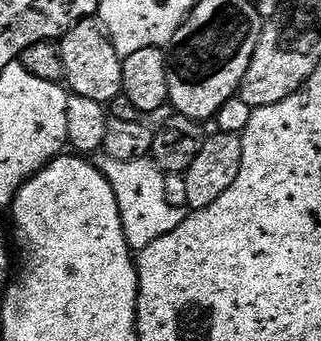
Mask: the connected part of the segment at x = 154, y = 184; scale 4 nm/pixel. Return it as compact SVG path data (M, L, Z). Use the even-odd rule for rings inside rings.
M106 154L99 158L97 167L109 186L113 186L113 194L117 198L121 214L121 226L125 230L125 238L132 253L143 252L145 246L157 242L157 238L177 230L177 226L181 226L181 222L189 215L187 208L169 206L169 201L165 199L165 174L154 160L144 158L133 162L117 162L117 158Z

